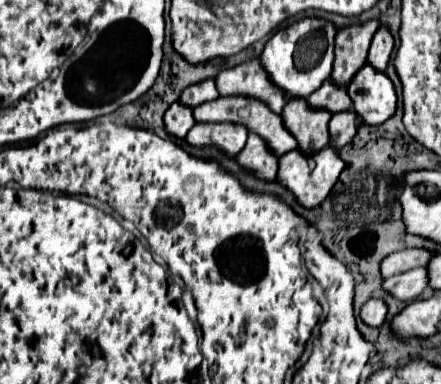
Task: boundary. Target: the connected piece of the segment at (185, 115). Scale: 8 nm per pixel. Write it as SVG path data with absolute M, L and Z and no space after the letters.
M179 100L173 102L169 106L169 110L165 112L165 126L167 126L167 132L177 136L177 138L185 138L187 130L195 124L195 118L193 118L193 110L187 106L187 104L181 104Z

